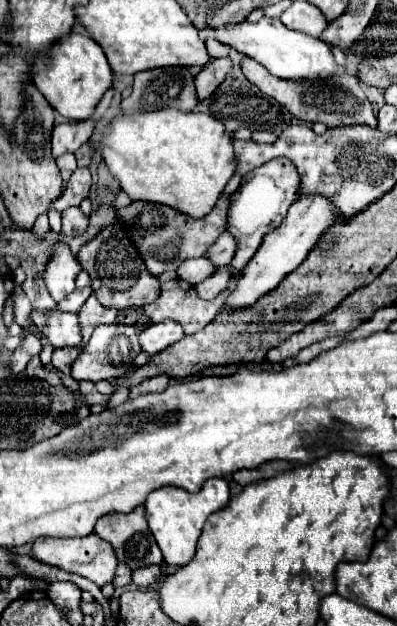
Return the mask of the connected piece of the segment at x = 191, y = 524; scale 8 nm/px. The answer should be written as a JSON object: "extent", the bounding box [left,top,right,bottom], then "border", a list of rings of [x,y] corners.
{"extent":[144,477,230,567],"border":[[[218,477],[208,479],[198,493],[188,493],[178,487],[162,487],[162,489],[152,491],[144,501],[146,521],[164,555],[164,561],[170,565],[180,565],[180,567],[190,563],[192,557],[196,555],[196,541],[202,533],[206,519],[214,511],[222,509],[228,501],[230,501],[228,483]]]}

